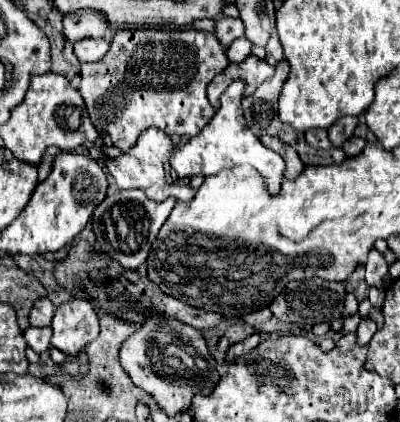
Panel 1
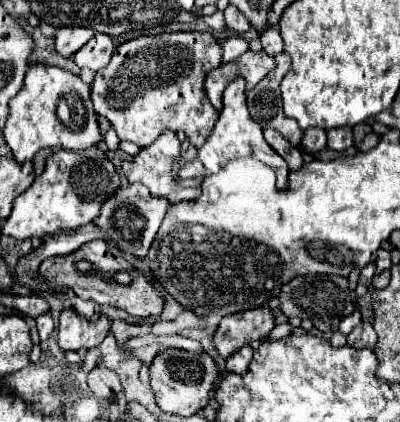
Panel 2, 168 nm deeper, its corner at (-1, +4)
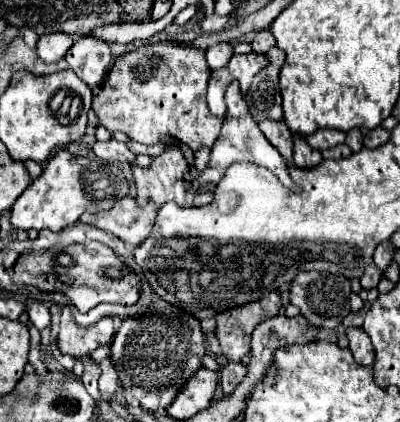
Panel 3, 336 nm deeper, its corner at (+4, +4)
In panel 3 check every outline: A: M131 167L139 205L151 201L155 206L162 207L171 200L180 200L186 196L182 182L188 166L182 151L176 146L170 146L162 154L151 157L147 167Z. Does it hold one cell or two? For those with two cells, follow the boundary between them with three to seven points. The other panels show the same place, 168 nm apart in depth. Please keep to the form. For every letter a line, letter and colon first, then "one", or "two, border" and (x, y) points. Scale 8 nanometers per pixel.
A: one

